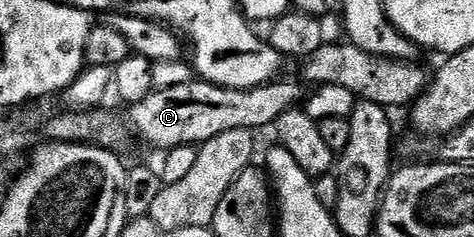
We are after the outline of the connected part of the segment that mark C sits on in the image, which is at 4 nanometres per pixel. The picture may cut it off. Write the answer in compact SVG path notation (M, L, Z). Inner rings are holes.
M193 81L174 83L171 87L156 89L144 101L129 108L128 123L133 134L150 147L159 147L162 153L173 147L192 147L207 143L228 129L257 132L258 127L273 128L285 111L295 110L303 102L303 84L275 81L247 91L218 87L215 83ZM302 86L302 87L301 87ZM134 126L134 127L133 127ZM138 134L138 135L137 135Z

